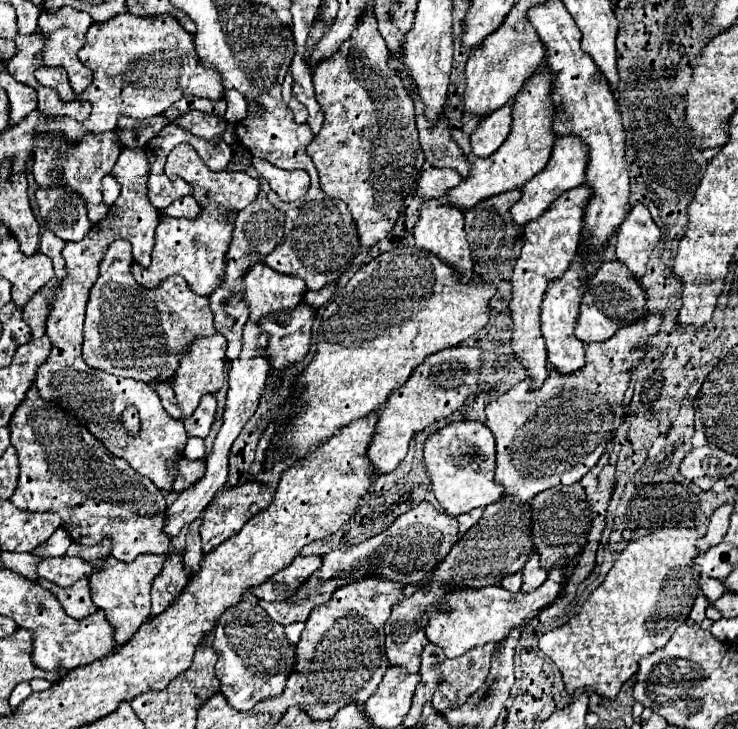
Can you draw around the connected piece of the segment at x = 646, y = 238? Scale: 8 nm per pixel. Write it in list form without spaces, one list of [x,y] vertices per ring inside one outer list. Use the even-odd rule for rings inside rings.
[[[636,203],[618,229],[616,257],[640,279],[646,273],[646,261],[660,239],[660,229],[652,221],[646,205]]]

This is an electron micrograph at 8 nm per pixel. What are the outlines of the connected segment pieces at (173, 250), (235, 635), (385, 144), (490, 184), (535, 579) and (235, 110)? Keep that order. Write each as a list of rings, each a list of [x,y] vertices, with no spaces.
[[[180,143],[180,147],[174,147],[174,151],[168,155],[164,171],[166,175],[176,175],[188,185],[192,185],[194,199],[202,207],[202,213],[196,219],[162,217],[156,228],[156,245],[150,269],[144,269],[134,263],[132,275],[146,289],[156,289],[170,275],[182,275],[196,295],[208,297],[220,285],[220,281],[224,281],[226,251],[230,247],[234,229],[234,223],[228,219],[228,213],[240,211],[250,205],[258,197],[260,181],[244,171],[210,171],[198,157],[194,147],[188,147],[188,143]]]
[[[240,601],[220,617],[214,629],[214,649],[218,653],[216,677],[220,679],[220,691],[236,711],[250,711],[254,703],[282,695],[286,687],[286,679],[288,675],[292,675],[292,667],[296,665],[296,647],[288,643],[284,635],[284,627],[272,623],[272,619],[268,619],[268,613],[260,605],[252,605],[248,601]]]
[[[370,9],[362,11],[356,31],[340,45],[340,51],[330,59],[324,59],[312,71],[312,83],[316,99],[326,115],[322,131],[306,147],[310,159],[314,161],[320,187],[326,195],[342,199],[356,223],[360,251],[374,247],[384,237],[392,235],[394,223],[400,217],[400,209],[410,191],[416,189],[416,179],[422,171],[422,147],[418,143],[418,129],[414,121],[412,99],[402,87],[400,77],[388,67],[388,47],[376,27],[376,17]]]
[[[548,67],[538,69],[524,81],[522,91],[518,91],[514,97],[512,129],[510,129],[508,139],[490,157],[476,159],[472,163],[472,175],[466,181],[462,181],[458,187],[448,191],[446,197],[450,205],[460,207],[460,209],[470,209],[480,199],[510,191],[512,187],[522,187],[536,173],[542,171],[554,147],[554,131],[552,131],[554,119],[552,117],[554,117],[556,105],[550,99],[550,93],[552,93],[552,71],[548,71]]]
[[[534,551],[528,559],[528,563],[524,565],[522,569],[522,575],[524,575],[524,583],[522,583],[522,591],[534,591],[538,589],[544,581],[546,581],[546,575],[548,571],[540,565],[540,555]]]
[[[226,91],[224,99],[228,103],[228,109],[226,109],[226,115],[224,115],[228,123],[238,123],[240,119],[246,117],[248,105],[246,105],[246,99],[238,91]]]

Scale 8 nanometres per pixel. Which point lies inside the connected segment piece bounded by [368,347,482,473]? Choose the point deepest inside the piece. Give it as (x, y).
(438, 387)

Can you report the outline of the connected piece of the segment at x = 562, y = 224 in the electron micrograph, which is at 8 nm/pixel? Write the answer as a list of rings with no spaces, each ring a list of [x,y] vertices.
[[[582,183],[580,187],[570,189],[564,195],[560,195],[538,219],[534,219],[532,223],[524,227],[524,247],[512,273],[510,313],[514,321],[512,351],[514,351],[514,357],[526,369],[526,377],[532,381],[532,389],[542,387],[544,379],[548,377],[546,347],[544,347],[544,339],[540,333],[540,325],[542,325],[540,305],[542,305],[548,283],[554,279],[560,279],[578,253],[586,205],[588,205],[588,183]]]

